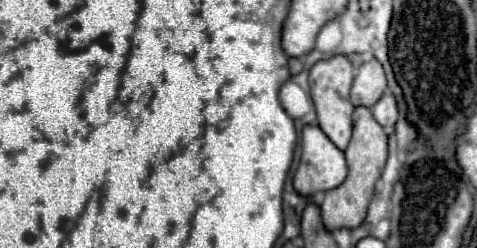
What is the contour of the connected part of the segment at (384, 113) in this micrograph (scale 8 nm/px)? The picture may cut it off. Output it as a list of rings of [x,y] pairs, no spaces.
[[[387,91],[387,93],[371,107],[371,113],[373,113],[373,117],[375,117],[383,127],[385,127],[385,125],[395,125],[397,115],[399,115],[395,95]]]

